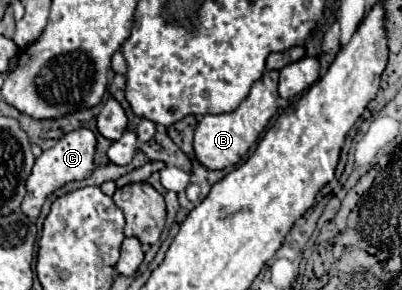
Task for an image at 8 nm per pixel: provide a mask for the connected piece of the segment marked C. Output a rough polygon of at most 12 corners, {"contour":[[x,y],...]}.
{"contour":[[90,129],[64,135],[36,159],[22,213],[36,221],[50,193],[94,169]]}

